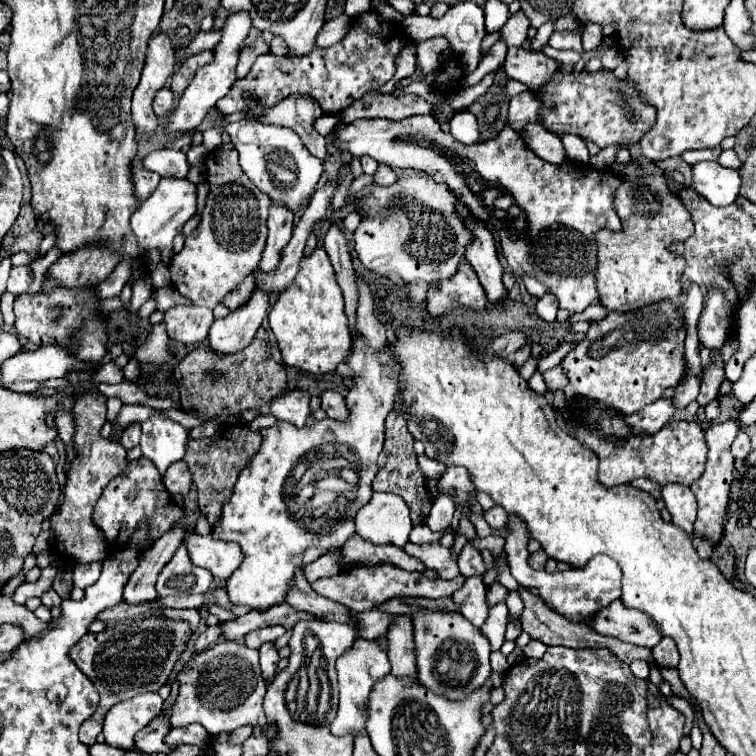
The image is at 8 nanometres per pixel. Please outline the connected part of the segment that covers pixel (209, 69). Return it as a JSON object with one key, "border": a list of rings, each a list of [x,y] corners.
{"border":[[[238,11],[238,13],[228,13],[228,17],[224,19],[224,27],[222,27],[222,37],[220,43],[214,47],[214,61],[200,67],[192,79],[192,83],[188,85],[188,89],[182,93],[178,107],[172,111],[172,115],[168,117],[166,125],[168,125],[168,133],[174,139],[176,133],[184,133],[184,131],[192,131],[196,129],[204,115],[214,109],[216,101],[220,97],[224,97],[228,93],[228,89],[232,87],[232,83],[236,81],[236,65],[238,65],[238,55],[244,47],[244,41],[248,37],[252,29],[252,19],[246,11]]]}

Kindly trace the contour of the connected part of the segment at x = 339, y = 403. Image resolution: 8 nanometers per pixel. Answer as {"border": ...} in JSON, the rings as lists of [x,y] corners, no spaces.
{"border":[[[328,389],[320,395],[320,399],[322,399],[322,409],[328,413],[330,419],[346,419],[348,409],[344,405],[344,397],[338,391]]]}

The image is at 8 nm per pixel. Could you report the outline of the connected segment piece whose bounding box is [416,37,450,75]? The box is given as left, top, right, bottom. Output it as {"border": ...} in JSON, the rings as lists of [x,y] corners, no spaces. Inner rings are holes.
{"border":[[[434,37],[434,39],[418,43],[418,47],[416,47],[418,49],[418,63],[416,63],[416,67],[420,67],[424,75],[434,71],[434,69],[438,69],[438,57],[448,47],[450,47],[448,41],[444,41],[442,37]]]}

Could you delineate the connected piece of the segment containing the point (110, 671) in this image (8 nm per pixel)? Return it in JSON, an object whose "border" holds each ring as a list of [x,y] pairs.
{"border":[[[154,615],[146,619],[112,625],[102,633],[86,633],[76,643],[76,647],[70,649],[70,657],[98,689],[100,703],[92,713],[92,717],[82,723],[80,741],[84,745],[96,743],[96,737],[102,731],[104,715],[112,705],[140,693],[158,691],[170,679],[170,673],[176,667],[180,655],[184,653],[190,635],[192,633],[188,623],[170,621],[166,617],[154,617]]]}

